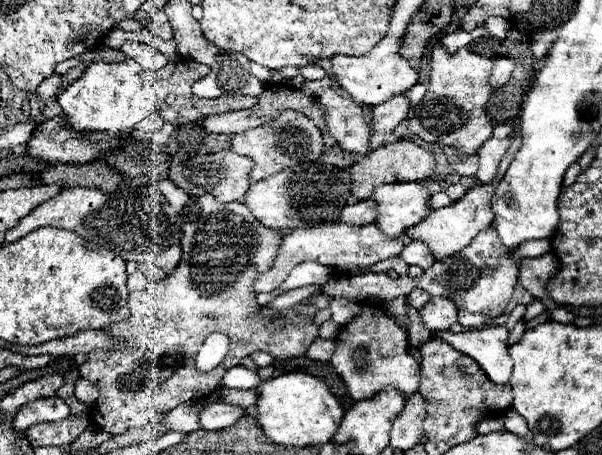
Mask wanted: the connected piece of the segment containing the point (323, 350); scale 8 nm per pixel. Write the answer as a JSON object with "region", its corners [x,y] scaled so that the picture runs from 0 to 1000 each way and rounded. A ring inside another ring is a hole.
{"region":[[[527,743],[513,760],[513,769],[510,769],[510,787],[540,796],[540,791],[547,791],[553,782],[553,769],[556,769],[556,752],[553,747],[533,747],[533,743]]]}

